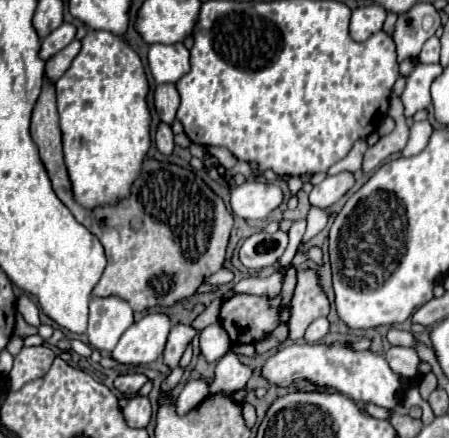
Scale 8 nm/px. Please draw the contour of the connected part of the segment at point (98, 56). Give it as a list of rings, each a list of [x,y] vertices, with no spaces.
[[[89,30],[81,40],[81,52],[55,82],[55,90],[65,166],[75,200],[85,208],[121,200],[151,146],[151,116],[145,100],[149,86],[141,58],[123,38],[105,30]]]

